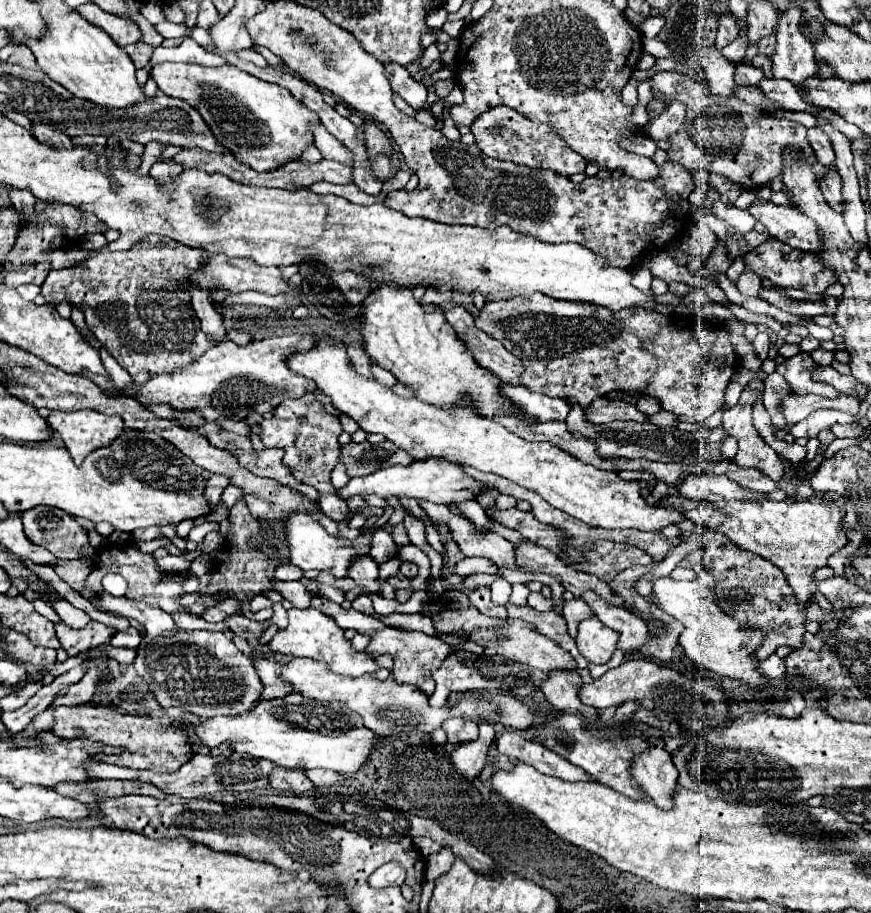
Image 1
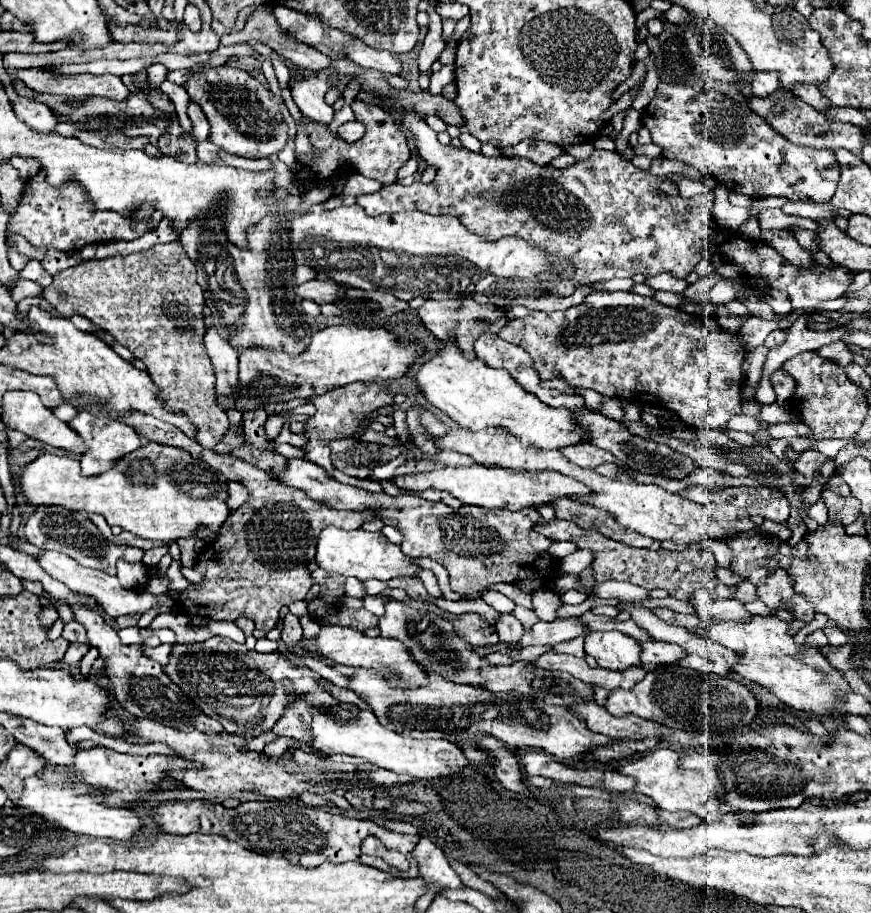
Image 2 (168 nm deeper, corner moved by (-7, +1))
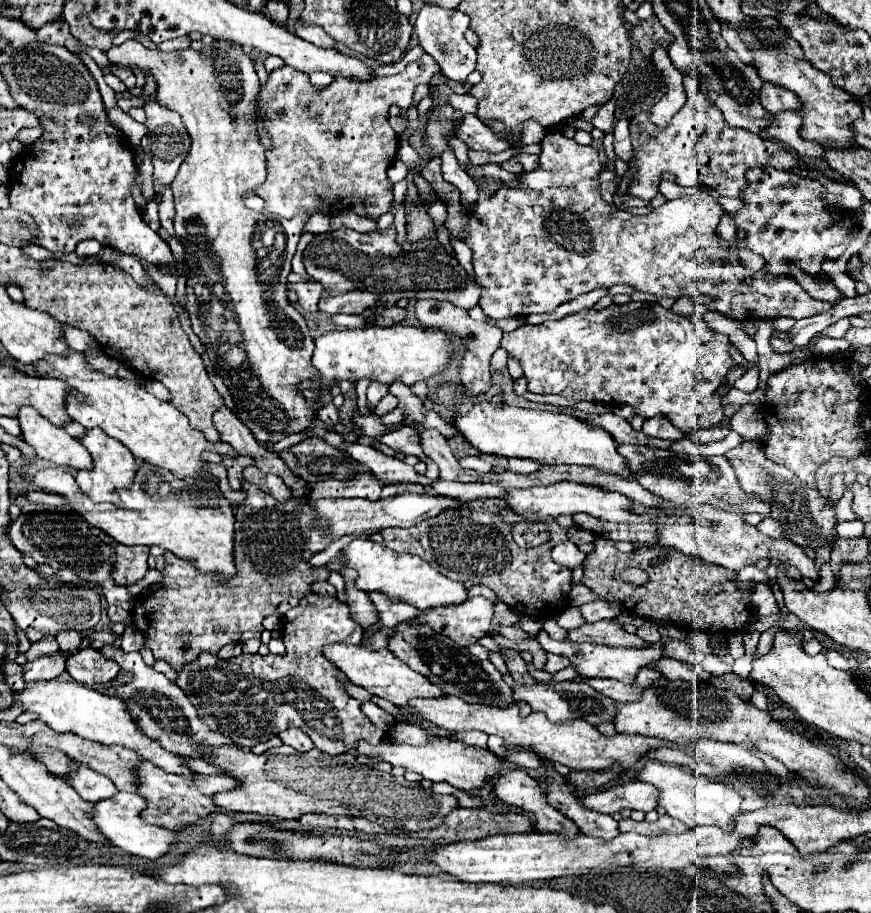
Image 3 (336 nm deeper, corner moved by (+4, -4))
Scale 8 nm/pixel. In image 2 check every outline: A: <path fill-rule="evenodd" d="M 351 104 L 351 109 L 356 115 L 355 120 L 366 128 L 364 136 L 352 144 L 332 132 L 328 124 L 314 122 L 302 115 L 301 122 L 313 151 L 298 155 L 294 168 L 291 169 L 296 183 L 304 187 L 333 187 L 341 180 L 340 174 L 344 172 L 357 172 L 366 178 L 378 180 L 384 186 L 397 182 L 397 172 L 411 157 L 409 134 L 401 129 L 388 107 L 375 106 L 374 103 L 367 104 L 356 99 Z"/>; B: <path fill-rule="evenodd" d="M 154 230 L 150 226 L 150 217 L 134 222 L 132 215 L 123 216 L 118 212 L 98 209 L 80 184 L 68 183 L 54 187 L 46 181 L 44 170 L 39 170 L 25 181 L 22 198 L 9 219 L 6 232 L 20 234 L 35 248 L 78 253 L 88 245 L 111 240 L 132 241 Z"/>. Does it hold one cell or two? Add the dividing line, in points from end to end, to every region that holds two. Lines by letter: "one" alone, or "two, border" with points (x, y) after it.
A: one
B: one

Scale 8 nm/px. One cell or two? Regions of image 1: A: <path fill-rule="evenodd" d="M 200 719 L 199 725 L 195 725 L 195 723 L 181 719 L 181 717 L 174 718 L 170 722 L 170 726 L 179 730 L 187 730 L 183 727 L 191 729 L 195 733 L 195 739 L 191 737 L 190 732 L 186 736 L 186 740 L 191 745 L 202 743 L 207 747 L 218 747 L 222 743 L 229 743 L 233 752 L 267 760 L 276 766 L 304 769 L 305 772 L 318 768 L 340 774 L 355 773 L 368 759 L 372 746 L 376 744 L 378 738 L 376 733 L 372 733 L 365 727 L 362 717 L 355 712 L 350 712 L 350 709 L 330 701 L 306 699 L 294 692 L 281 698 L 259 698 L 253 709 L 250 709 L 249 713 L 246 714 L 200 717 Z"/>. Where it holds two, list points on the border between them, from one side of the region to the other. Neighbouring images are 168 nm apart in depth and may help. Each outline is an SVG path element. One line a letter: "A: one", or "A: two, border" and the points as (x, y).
A: one

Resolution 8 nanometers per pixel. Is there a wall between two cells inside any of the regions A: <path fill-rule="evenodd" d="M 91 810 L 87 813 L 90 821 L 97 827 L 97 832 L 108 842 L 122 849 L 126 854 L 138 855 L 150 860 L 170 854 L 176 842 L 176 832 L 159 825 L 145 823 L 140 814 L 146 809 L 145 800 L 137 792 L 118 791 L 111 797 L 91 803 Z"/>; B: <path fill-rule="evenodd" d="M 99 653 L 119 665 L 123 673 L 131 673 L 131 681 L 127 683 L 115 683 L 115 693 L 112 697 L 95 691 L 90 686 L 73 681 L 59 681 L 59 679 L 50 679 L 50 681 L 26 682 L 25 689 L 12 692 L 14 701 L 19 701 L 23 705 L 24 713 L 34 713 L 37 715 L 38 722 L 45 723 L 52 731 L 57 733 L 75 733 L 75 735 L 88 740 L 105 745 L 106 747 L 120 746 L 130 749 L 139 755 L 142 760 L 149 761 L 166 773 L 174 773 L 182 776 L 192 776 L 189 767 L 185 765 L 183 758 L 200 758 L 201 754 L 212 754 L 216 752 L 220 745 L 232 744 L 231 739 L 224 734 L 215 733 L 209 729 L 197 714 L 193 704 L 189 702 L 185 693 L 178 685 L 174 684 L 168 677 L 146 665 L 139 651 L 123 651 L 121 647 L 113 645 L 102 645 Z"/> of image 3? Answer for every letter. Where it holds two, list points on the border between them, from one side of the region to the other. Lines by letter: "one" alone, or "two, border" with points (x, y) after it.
A: one
B: two, border (116, 696), (124, 703), (128, 714), (144, 734), (182, 758)

